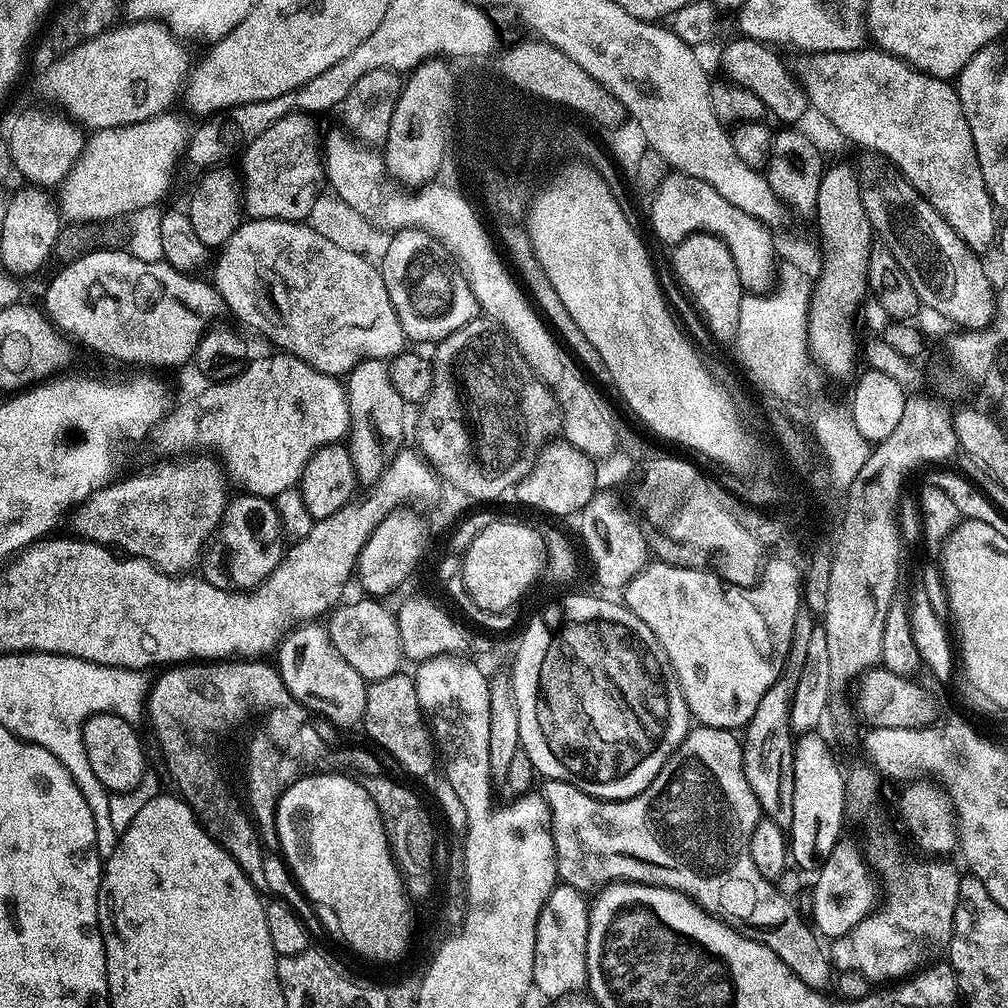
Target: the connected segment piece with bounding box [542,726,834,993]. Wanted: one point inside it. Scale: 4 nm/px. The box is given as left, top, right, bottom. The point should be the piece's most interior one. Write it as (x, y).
(690, 829)

